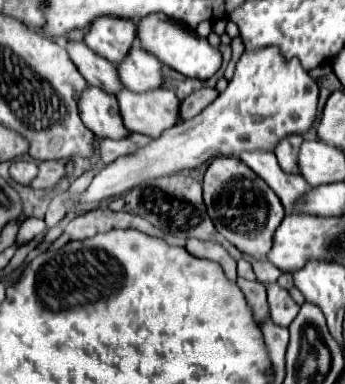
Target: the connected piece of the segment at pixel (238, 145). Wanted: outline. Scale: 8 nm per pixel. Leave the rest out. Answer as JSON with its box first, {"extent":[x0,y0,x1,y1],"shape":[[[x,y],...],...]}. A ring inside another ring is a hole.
{"extent":[67,48,319,208],"shape":[[[277,48],[243,52],[227,90],[215,102],[195,118],[165,130],[161,138],[151,140],[139,152],[103,166],[89,188],[75,196],[67,208],[119,196],[145,180],[197,168],[217,156],[239,156],[245,150],[273,152],[283,138],[303,134],[311,128],[317,118],[317,100],[319,88],[297,58],[283,60]]]}

